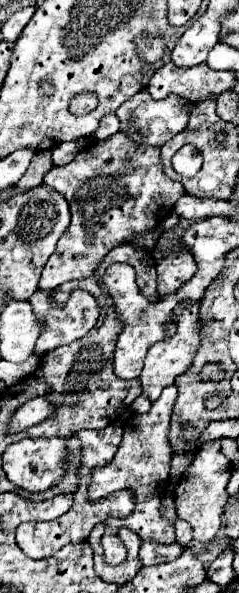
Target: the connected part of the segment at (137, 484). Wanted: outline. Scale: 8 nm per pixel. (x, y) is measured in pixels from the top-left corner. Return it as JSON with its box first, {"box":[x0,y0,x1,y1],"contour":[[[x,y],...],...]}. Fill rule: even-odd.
{"box":[88,386,178,544],"contour":[[[168,386],[162,390],[160,398],[152,404],[150,412],[134,414],[130,418],[132,420],[132,436],[122,438],[118,452],[108,466],[96,468],[92,472],[90,486],[88,486],[88,496],[92,500],[100,500],[102,496],[106,496],[110,492],[118,492],[118,490],[132,490],[136,494],[136,514],[122,518],[122,520],[108,518],[104,524],[110,532],[118,532],[122,526],[126,526],[132,532],[136,532],[142,540],[156,540],[158,544],[176,542],[174,526],[168,524],[160,516],[160,510],[158,510],[162,492],[168,482],[168,472],[170,472],[172,450],[170,450],[170,442],[168,442],[168,428],[170,428],[170,416],[172,416],[176,396],[178,396],[176,386]]]}

